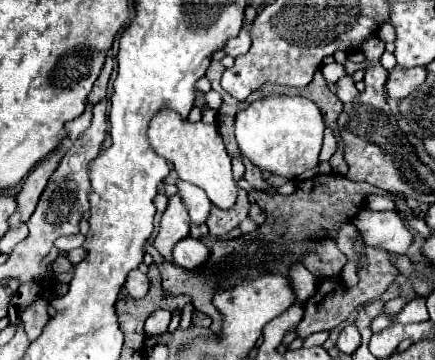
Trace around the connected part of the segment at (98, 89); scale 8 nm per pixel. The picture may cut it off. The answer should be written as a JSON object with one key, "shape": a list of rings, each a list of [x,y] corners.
{"shape":[[[107,57],[101,75],[99,75],[97,83],[93,85],[93,91],[91,91],[89,97],[87,97],[87,107],[93,107],[93,105],[97,105],[101,99],[105,99],[105,95],[107,95],[107,83],[109,83],[111,71],[113,71],[113,59]]]}

